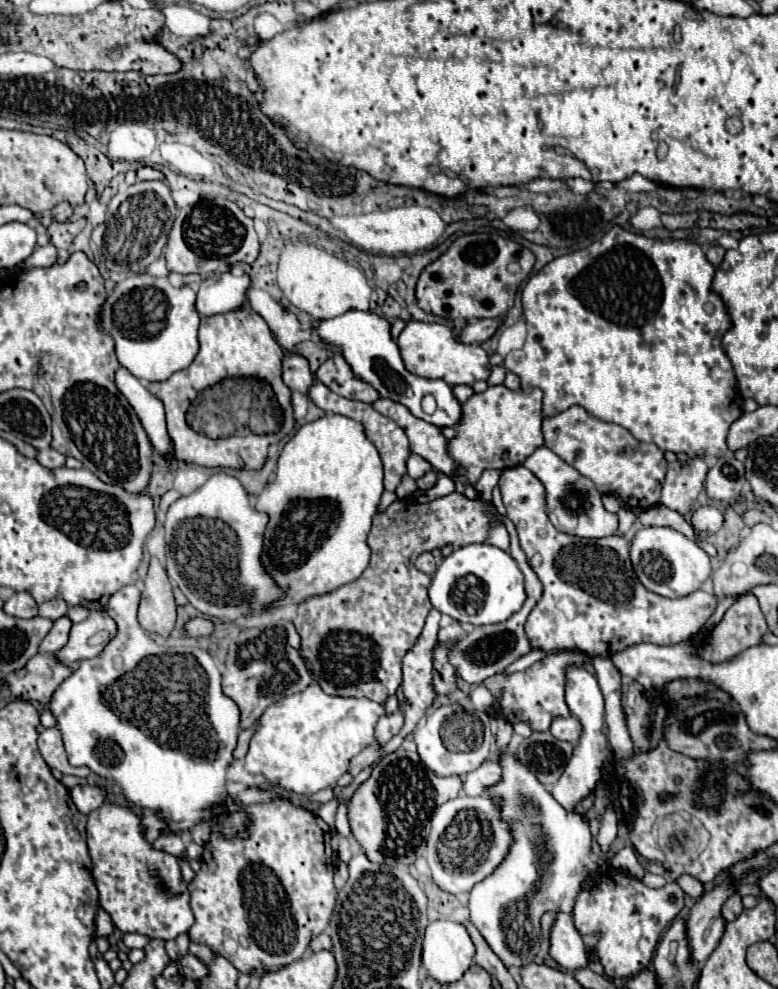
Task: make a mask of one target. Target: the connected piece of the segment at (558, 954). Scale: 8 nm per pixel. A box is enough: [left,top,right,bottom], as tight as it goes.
[550,913,588,971]

